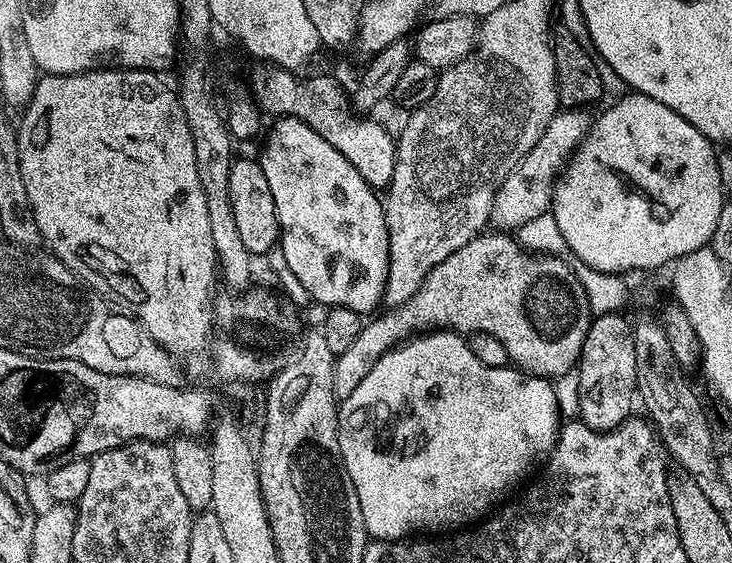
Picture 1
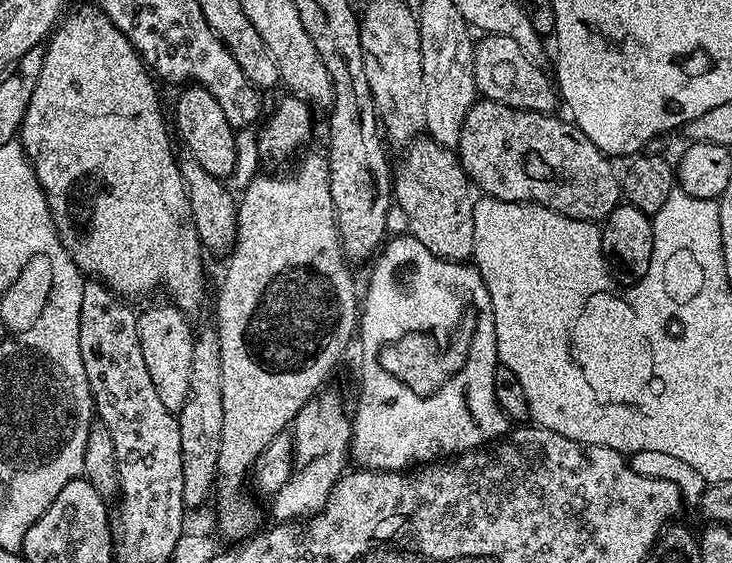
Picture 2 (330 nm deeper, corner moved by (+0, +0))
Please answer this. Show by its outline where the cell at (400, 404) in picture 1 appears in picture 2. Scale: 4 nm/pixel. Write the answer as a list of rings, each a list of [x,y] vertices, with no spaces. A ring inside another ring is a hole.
[[[410,234],[393,235],[391,239],[383,245],[379,256],[380,258],[377,260],[376,265],[373,266],[372,274],[368,278],[368,289],[366,289],[365,292],[363,289],[362,307],[358,312],[358,344],[360,340],[360,397],[356,400],[356,413],[353,411],[350,416],[352,422],[352,442],[350,445],[351,459],[355,461],[355,463],[357,460],[357,462],[360,463],[357,465],[364,470],[371,470],[374,472],[403,472],[417,466],[431,464],[439,461],[441,458],[455,458],[462,452],[480,450],[485,447],[483,444],[490,443],[489,445],[491,445],[493,442],[499,441],[501,437],[509,431],[510,421],[506,413],[498,406],[498,398],[494,398],[494,374],[498,367],[496,358],[496,335],[494,334],[494,310],[490,306],[490,290],[486,290],[486,282],[482,280],[482,274],[471,263],[443,260],[434,254],[430,254],[430,250],[426,250],[426,246],[422,246],[422,242],[418,242],[418,238],[414,238]]]

